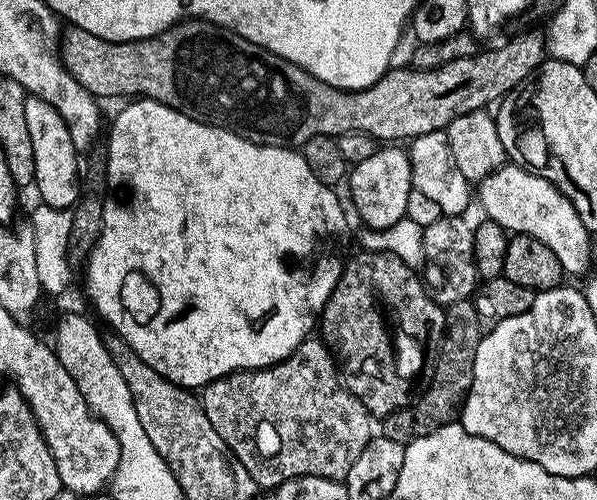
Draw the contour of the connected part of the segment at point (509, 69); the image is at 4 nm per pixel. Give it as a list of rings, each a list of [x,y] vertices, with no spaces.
[[[193,17],[175,23],[156,37],[123,43],[104,41],[104,37],[96,37],[79,27],[70,27],[60,40],[60,54],[68,73],[72,73],[72,77],[76,77],[76,81],[80,81],[80,85],[84,85],[84,89],[88,89],[92,96],[103,100],[114,99],[117,95],[155,99],[157,103],[199,119],[201,123],[223,127],[253,143],[263,143],[269,147],[287,146],[291,149],[301,148],[302,144],[317,135],[337,137],[349,131],[368,133],[379,141],[409,141],[424,133],[445,131],[452,121],[456,121],[456,117],[489,108],[515,89],[521,88],[542,66],[548,55],[543,32],[526,31],[495,51],[482,49],[472,57],[451,61],[440,69],[427,71],[419,71],[410,65],[395,66],[371,87],[345,91],[312,77],[312,73],[300,69],[300,65],[284,61],[284,57],[240,37],[240,33],[232,33],[207,19]]]

